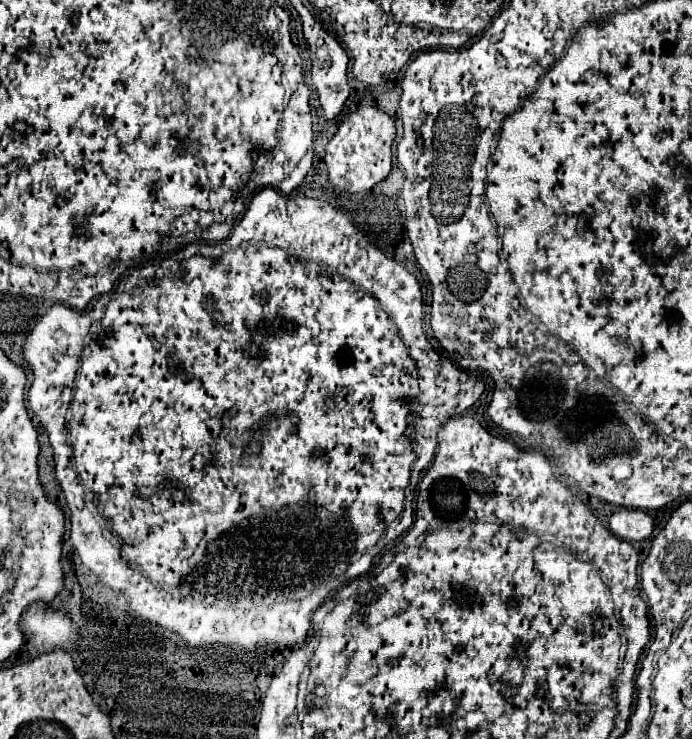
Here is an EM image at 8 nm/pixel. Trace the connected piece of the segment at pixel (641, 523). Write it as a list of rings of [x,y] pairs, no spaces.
[[[618,508],[610,520],[610,530],[628,542],[636,542],[636,540],[644,540],[652,534],[654,528],[654,520],[642,512],[642,510],[628,510],[628,508]]]

